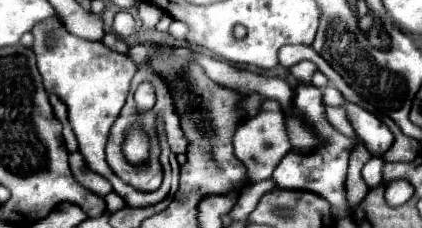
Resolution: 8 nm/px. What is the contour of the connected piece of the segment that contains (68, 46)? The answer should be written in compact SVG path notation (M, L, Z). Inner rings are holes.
M52 16L48 20L42 20L38 26L32 28L32 34L36 38L34 42L34 54L38 58L38 70L44 80L44 88L48 94L56 94L66 106L68 106L68 118L72 122L72 128L76 132L80 152L88 164L90 170L104 176L114 192L118 192L124 202L132 208L142 208L156 204L166 198L170 192L170 164L168 164L168 152L160 152L160 164L164 170L164 178L158 190L154 192L140 192L128 184L124 184L106 164L104 148L108 140L108 132L112 124L116 122L126 96L130 88L130 80L136 72L136 64L126 54L118 54L110 48L106 48L102 42L88 42L74 34L70 34L58 16Z

